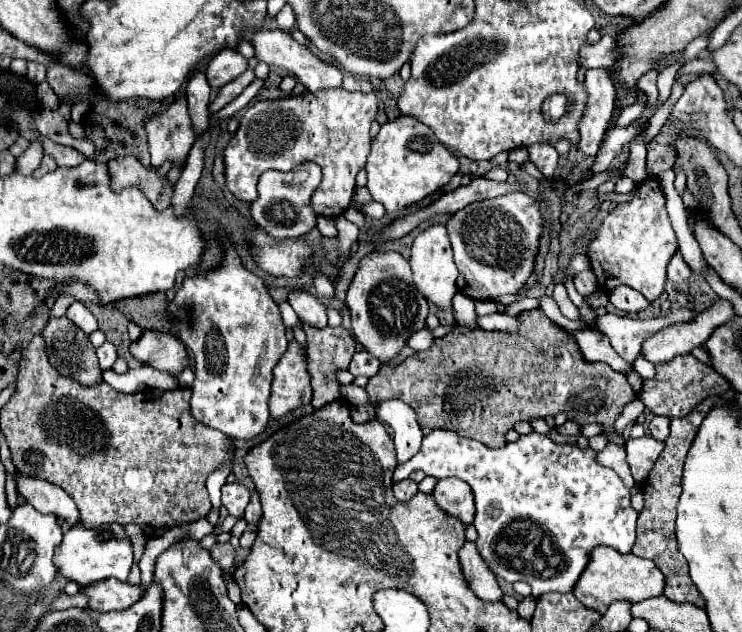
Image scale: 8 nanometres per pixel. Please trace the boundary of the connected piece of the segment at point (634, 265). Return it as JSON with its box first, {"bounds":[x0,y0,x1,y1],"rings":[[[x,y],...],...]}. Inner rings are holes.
{"bounds":[586,177,678,303],"rings":[[[648,177],[638,195],[634,195],[628,203],[618,203],[604,223],[596,229],[594,241],[586,245],[586,257],[590,267],[598,279],[598,287],[606,293],[612,293],[618,285],[628,285],[640,291],[650,303],[656,301],[664,291],[666,267],[670,257],[678,251],[678,243],[674,237],[674,229],[670,225],[662,191],[658,189],[658,181]]]}

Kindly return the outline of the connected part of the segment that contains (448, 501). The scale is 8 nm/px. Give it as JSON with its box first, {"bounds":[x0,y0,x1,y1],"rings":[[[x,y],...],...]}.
{"bounds":[434,477,474,525],"rings":[[[446,477],[438,479],[434,491],[436,505],[450,517],[456,517],[464,525],[470,525],[474,521],[474,493],[470,485],[458,477]]]}

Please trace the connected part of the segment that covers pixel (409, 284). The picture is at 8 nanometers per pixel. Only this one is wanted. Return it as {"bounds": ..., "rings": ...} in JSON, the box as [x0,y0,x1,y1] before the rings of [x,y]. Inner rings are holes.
{"bounds":[346,251,428,363],"rings":[[[374,251],[360,259],[346,303],[352,315],[356,341],[382,363],[394,359],[406,345],[406,339],[414,331],[426,327],[428,301],[418,293],[418,289],[414,289],[410,263],[396,251]]]}

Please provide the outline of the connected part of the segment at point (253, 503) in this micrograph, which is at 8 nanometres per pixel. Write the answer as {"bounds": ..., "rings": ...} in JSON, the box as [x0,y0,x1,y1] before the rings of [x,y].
{"bounds":[244,493,262,525],"rings":[[[252,493],[244,513],[244,520],[250,525],[256,525],[262,516],[262,507],[258,493]]]}

